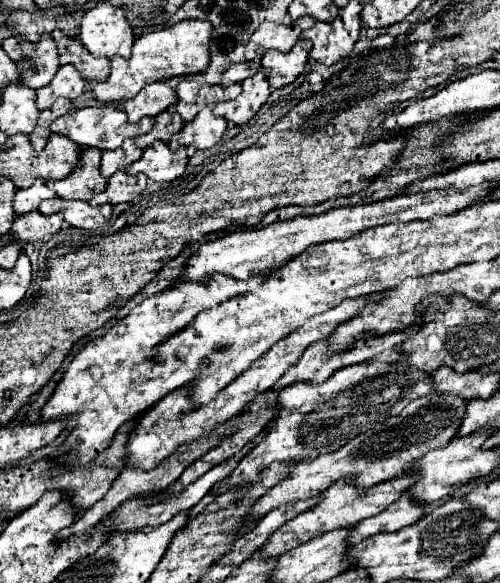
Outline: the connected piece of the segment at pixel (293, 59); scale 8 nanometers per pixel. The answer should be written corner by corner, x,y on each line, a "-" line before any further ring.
299,40
293,46
293,52
287,54
267,50
261,64
263,68
269,68
269,84
273,88
283,88
303,74
307,60
309,60
309,42

